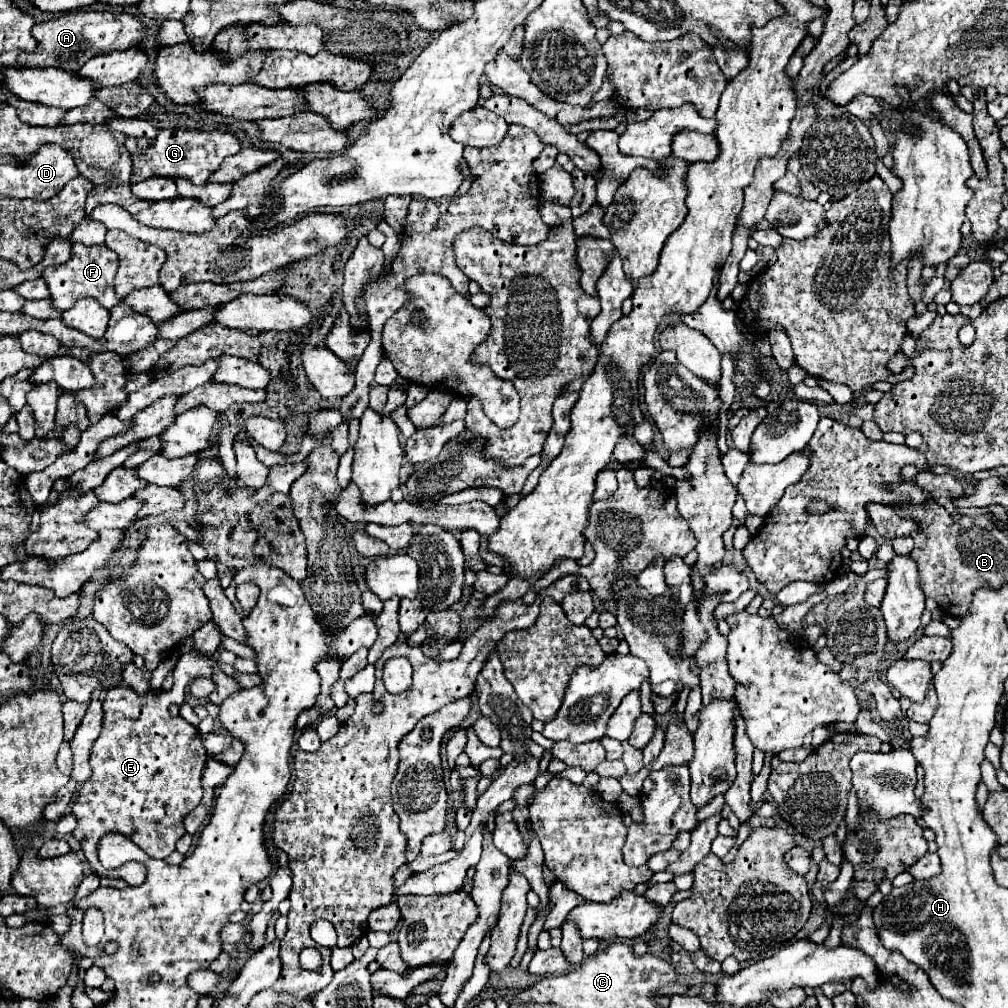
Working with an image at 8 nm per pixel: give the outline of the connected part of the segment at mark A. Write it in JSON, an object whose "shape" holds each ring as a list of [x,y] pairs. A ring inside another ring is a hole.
{"shape":[[[68,12],[62,14],[58,18],[52,18],[48,22],[38,22],[32,28],[32,34],[38,42],[38,48],[30,54],[30,52],[20,52],[18,54],[18,64],[20,66],[28,66],[28,68],[62,68],[66,72],[78,72],[78,68],[82,68],[90,58],[104,54],[104,52],[112,52],[112,50],[126,50],[136,46],[136,42],[142,40],[142,24],[138,18],[134,18],[132,14],[112,14],[112,12]]]}

